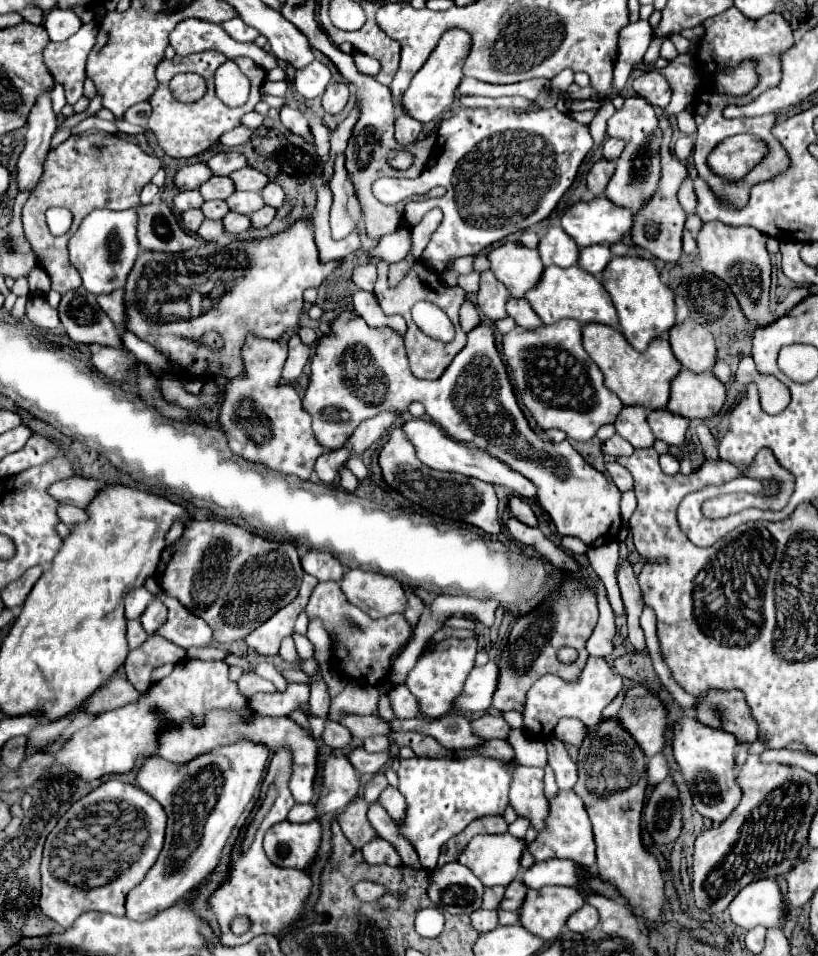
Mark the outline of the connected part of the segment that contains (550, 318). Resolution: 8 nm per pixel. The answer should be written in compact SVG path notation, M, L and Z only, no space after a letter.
M573 265L573 267L547 267L541 275L541 283L533 287L533 291L525 293L525 299L533 307L533 311L541 317L545 325L557 323L559 319L571 317L581 323L605 323L605 325L617 325L617 311L611 303L609 293L603 289L601 281L597 281L593 275L589 275L585 269Z

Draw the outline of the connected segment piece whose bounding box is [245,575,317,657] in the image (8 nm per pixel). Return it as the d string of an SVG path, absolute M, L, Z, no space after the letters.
M305 575L301 589L299 589L299 595L287 607L277 611L267 623L263 623L253 633L249 633L249 637L245 637L245 643L251 649L255 649L257 655L275 657L279 651L281 639L293 633L295 621L297 621L299 613L305 611L305 603L309 601L309 595L311 595L315 585L317 585L317 579L313 579L311 575Z

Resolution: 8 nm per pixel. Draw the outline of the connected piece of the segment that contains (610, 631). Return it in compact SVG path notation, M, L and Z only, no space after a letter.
M601 581L595 583L595 591L597 591L597 603L599 603L599 621L597 621L593 635L587 641L587 651L589 651L589 655L609 657L613 653L613 639L617 635L615 615L605 597L605 587Z

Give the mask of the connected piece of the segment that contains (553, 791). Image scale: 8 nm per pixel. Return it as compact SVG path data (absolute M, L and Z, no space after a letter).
M545 767L545 797L553 799L553 797L557 797L557 791L559 791L559 787L555 783L553 771L549 767Z

